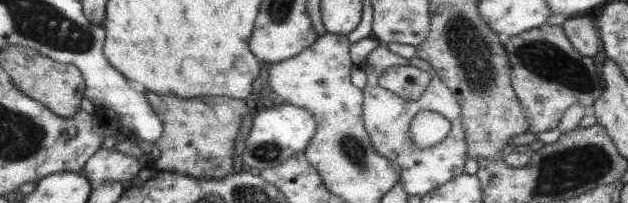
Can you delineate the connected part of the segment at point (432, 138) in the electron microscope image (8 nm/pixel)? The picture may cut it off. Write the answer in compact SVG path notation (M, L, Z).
M420 110L410 123L411 143L415 147L430 147L446 140L451 123L439 113Z

